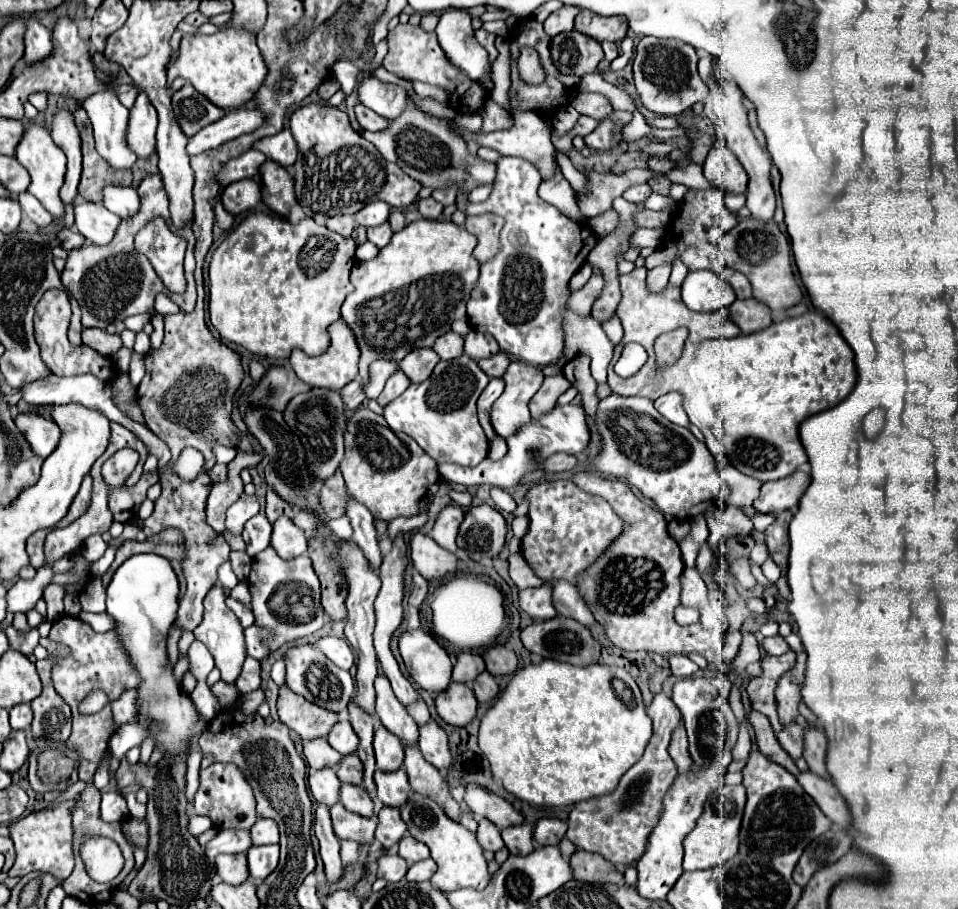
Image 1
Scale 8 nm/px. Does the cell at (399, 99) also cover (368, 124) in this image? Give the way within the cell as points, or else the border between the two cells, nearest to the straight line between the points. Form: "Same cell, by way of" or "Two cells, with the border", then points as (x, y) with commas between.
Two cells, with the border (360, 104), (375, 111), (384, 119), (389, 119), (389, 121)

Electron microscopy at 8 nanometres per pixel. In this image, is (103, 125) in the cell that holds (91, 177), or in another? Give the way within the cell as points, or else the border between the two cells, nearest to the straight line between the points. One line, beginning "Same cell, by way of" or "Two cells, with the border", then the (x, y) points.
Two cells, with the border (83, 106), (93, 127), (95, 148), (98, 155), (113, 170), (118, 170), (119, 172), (132, 170)

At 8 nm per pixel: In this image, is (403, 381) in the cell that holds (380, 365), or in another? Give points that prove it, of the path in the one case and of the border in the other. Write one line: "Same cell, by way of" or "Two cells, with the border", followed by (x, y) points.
Two cells, with the border (377, 400), (377, 398), (380, 396), (380, 393), (382, 393), (384, 387), (386, 386), (386, 381), (388, 381), (388, 379), (399, 368)

